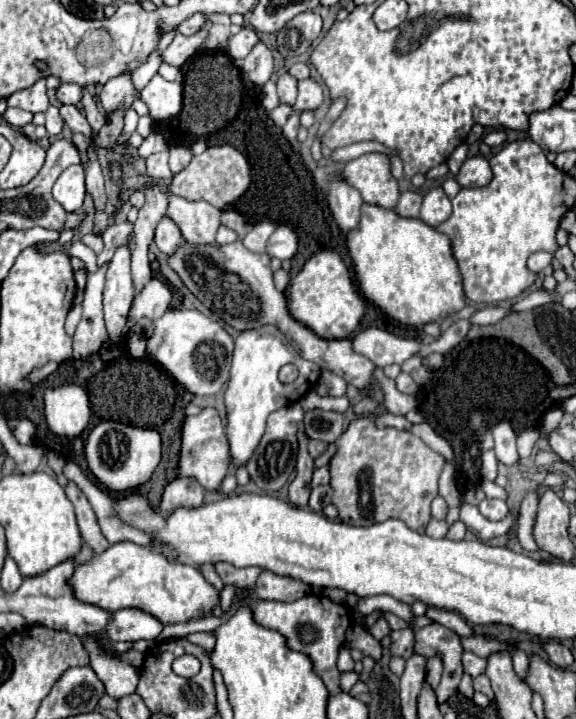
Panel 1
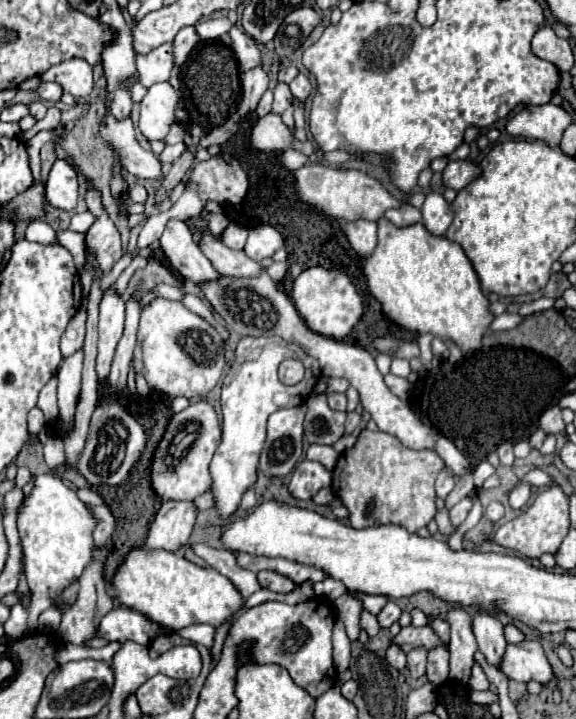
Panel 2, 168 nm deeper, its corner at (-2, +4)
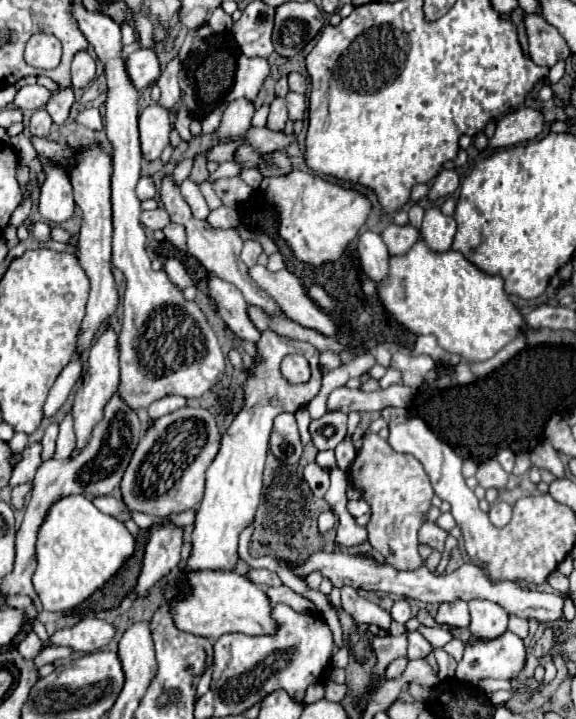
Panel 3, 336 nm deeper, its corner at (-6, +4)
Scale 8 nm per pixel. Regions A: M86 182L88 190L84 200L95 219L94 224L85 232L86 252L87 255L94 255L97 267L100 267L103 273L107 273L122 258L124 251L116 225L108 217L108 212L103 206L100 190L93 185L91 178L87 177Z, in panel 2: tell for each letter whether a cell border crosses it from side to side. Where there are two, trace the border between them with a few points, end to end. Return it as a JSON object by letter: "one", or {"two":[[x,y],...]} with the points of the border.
{"A":"one"}

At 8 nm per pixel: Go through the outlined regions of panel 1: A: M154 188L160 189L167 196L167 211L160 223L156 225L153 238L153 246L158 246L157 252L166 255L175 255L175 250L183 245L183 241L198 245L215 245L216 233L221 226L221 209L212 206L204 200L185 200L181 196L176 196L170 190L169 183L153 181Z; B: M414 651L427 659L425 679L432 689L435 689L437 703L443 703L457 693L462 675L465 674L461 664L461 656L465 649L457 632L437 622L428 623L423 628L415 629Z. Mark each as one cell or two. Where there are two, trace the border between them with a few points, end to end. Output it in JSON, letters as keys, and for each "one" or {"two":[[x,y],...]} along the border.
{"A":{"two":[[165,216],[167,215],[177,225],[185,240]]},"B":{"two":[[426,658],[434,654],[439,654],[442,657],[441,676],[435,689]]}}

